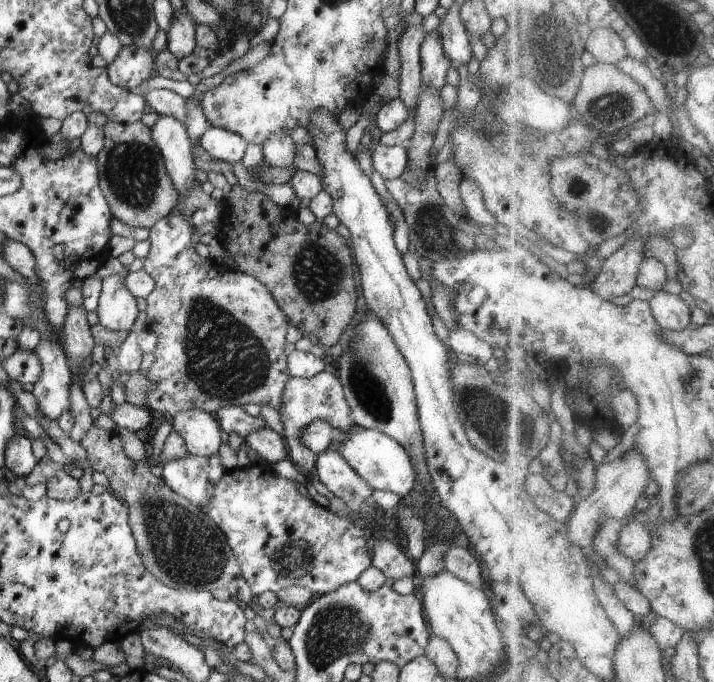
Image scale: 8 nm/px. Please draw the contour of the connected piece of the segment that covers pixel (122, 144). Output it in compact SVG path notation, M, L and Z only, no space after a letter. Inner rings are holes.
M108 120L103 126L103 131L105 143L96 156L97 167L100 188L107 198L113 216L131 227L152 228L161 218L176 211L179 192L165 169L165 160L151 137L151 128L144 125L142 121L126 124Z

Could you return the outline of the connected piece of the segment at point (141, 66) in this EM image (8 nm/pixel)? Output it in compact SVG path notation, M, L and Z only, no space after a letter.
M134 45L123 46L120 54L105 69L114 86L132 91L155 75L153 58L152 51Z

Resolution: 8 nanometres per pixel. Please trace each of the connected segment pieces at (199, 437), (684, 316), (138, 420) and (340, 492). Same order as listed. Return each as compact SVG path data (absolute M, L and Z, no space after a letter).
M200 409L177 412L169 423L183 439L190 455L211 457L226 440L215 415Z
M660 291L652 300L653 313L664 329L682 332L692 324L691 304L681 295Z
M104 396L100 404L101 412L108 415L118 427L143 435L143 431L152 422L152 416L147 407L137 407L126 402L116 405L111 396Z
M324 451L315 456L314 475L318 480L342 502L348 505L350 511L358 513L362 503L366 501L373 493L373 488L343 459L338 451Z

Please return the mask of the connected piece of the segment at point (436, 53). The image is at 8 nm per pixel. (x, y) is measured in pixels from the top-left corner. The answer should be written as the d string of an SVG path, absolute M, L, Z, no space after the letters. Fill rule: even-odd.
M437 30L426 33L419 53L424 86L439 91L446 84L446 72L450 68L451 62L444 52Z

